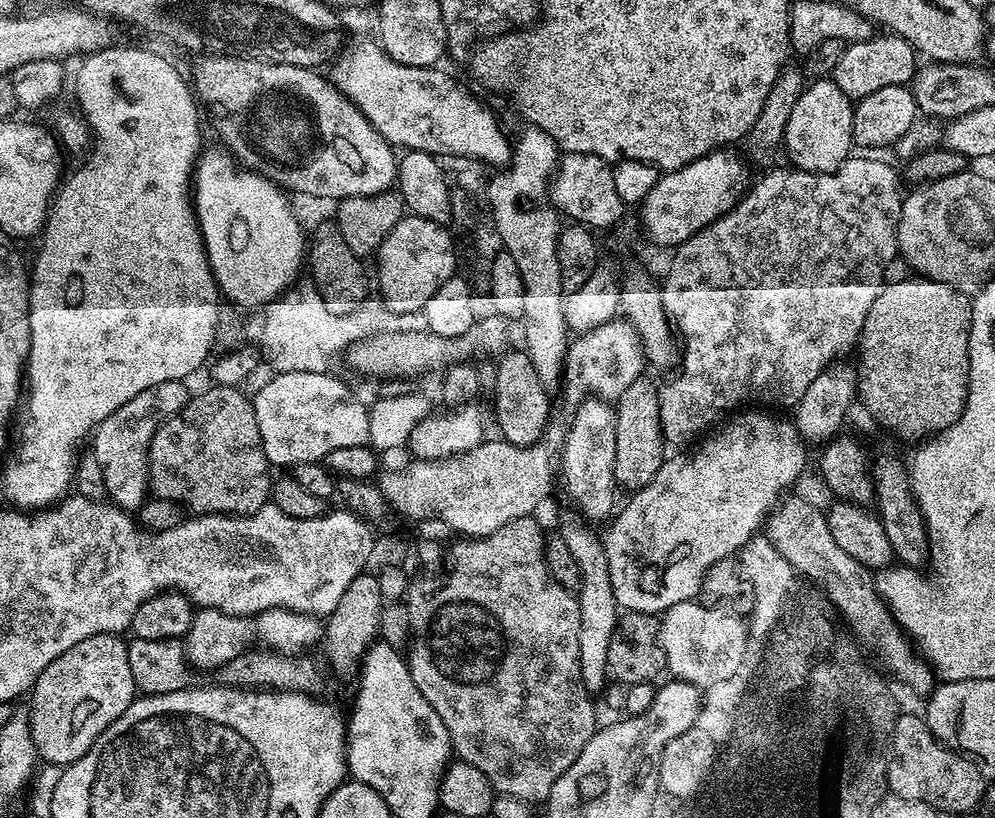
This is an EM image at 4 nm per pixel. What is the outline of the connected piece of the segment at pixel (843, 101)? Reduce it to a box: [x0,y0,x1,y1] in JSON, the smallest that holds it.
[782,78,854,172]

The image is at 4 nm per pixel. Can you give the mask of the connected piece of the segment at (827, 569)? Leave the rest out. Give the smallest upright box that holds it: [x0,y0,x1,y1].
[766,496,934,692]

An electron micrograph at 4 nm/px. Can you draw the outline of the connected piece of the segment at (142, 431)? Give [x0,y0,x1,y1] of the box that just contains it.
[90,380,189,510]

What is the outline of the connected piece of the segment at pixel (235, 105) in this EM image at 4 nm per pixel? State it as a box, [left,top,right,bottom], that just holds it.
[191,54,397,202]

